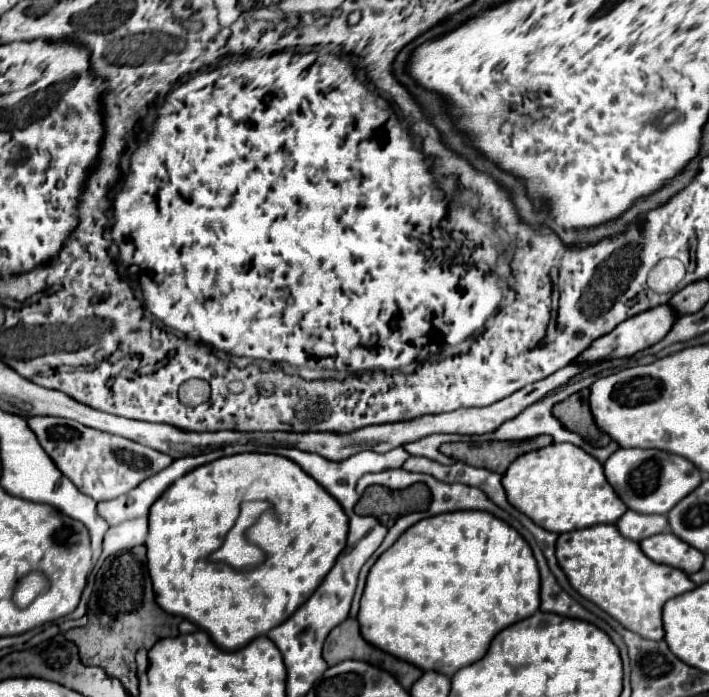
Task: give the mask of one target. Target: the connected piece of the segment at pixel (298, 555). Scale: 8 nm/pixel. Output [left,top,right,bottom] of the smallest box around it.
[146,454,348,650]

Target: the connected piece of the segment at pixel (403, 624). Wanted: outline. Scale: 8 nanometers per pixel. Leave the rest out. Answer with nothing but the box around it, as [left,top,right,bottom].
[358,510,540,676]

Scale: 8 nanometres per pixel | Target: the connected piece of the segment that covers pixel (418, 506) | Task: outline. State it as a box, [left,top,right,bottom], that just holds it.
[354,484,430,526]

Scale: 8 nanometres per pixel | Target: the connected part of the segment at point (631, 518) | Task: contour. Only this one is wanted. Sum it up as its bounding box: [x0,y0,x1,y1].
[616,510,668,542]

